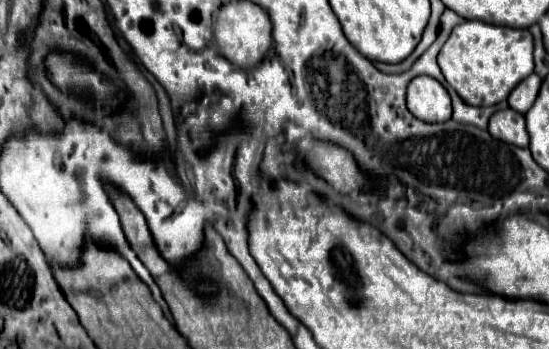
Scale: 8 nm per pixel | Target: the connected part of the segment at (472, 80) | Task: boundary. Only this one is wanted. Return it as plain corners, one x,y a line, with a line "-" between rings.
483,21
457,25
439,53
439,67
459,97
475,107
495,105
533,73
533,35
527,29
499,27

